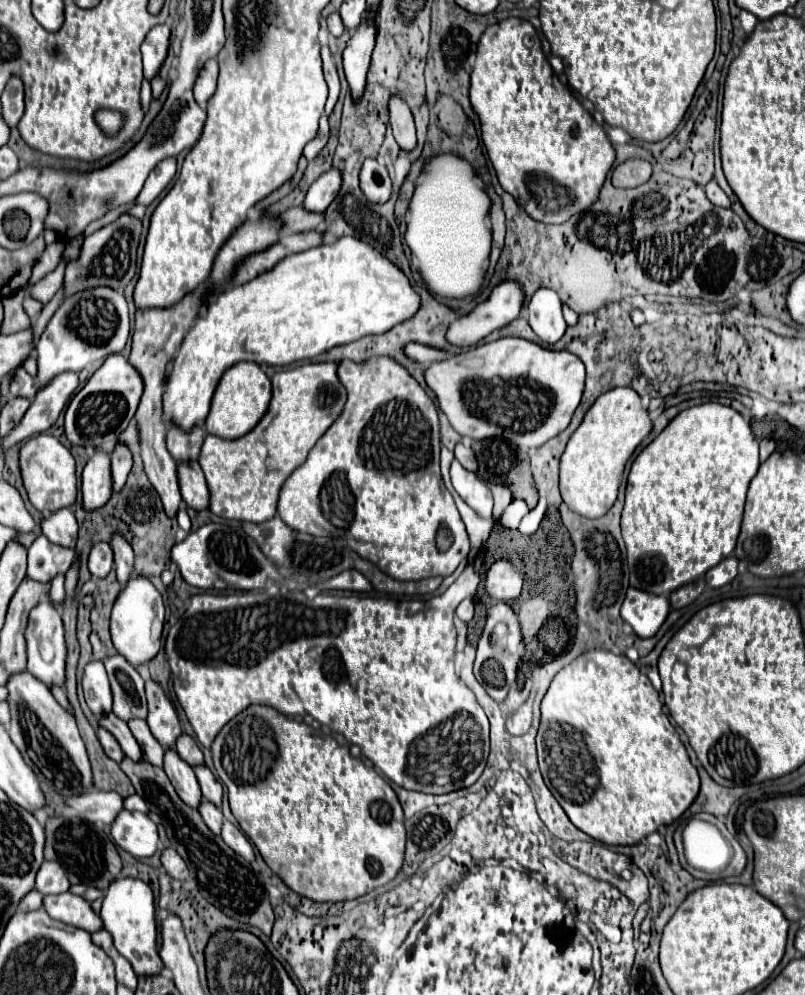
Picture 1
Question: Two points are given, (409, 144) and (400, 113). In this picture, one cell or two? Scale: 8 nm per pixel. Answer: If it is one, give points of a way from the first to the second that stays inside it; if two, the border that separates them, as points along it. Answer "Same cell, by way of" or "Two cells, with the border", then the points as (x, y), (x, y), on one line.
Same cell, by way of (401, 129)

